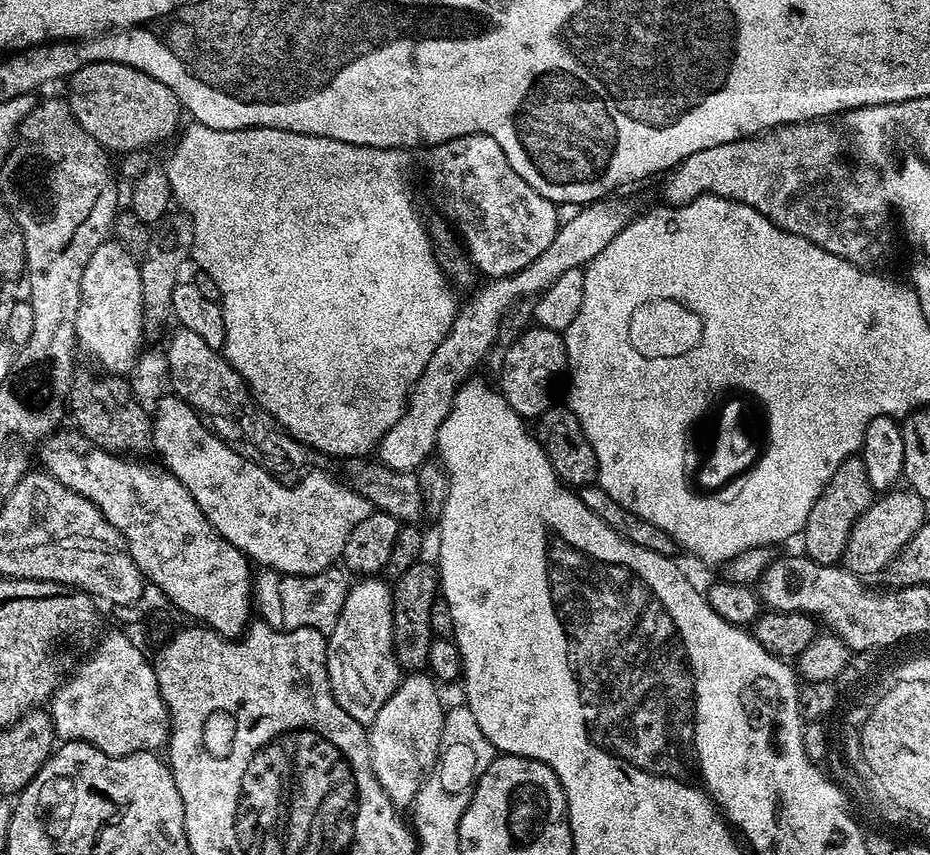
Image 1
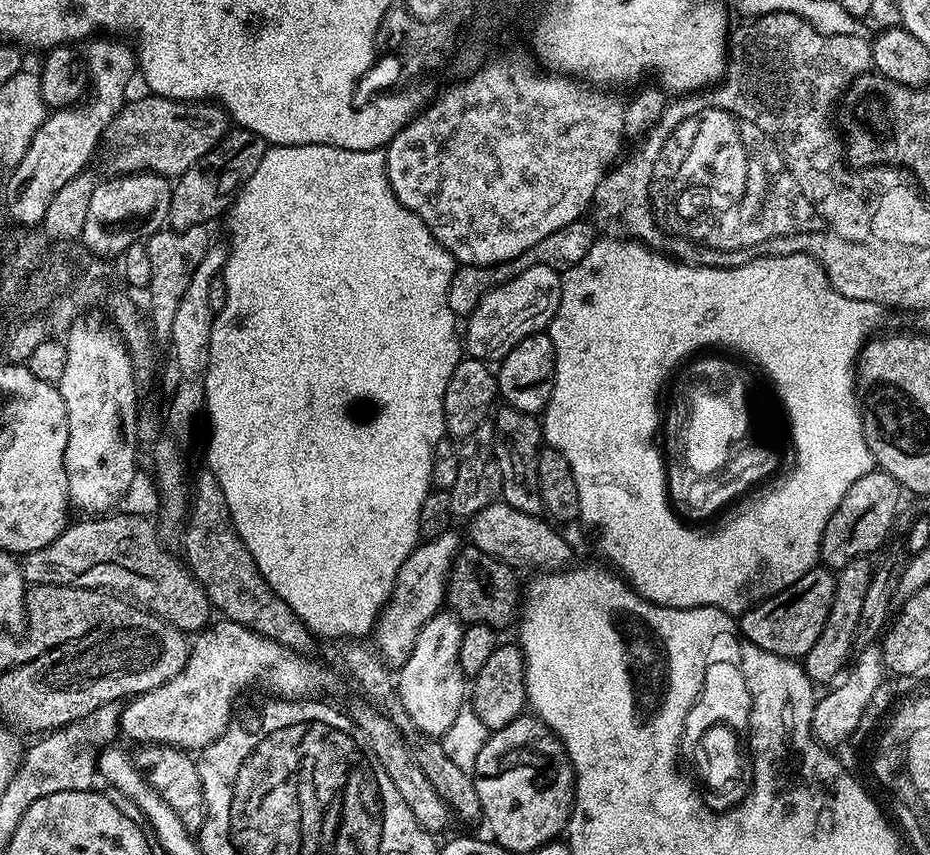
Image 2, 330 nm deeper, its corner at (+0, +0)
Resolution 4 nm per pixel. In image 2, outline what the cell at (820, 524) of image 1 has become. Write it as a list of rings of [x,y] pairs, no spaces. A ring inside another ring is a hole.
[[[864,558],[852,560],[846,567],[835,573],[834,602],[830,614],[826,618],[826,626],[822,630],[822,634],[818,634],[818,642],[814,642],[814,646],[802,664],[803,671],[808,673],[809,681],[832,680],[836,675],[839,677],[845,671],[846,665],[853,655],[855,627],[858,625],[862,602],[865,601],[866,590],[870,587],[874,573],[873,566],[868,565],[868,562]],[[848,655],[850,655],[849,660]],[[844,663],[846,663],[845,666]]]

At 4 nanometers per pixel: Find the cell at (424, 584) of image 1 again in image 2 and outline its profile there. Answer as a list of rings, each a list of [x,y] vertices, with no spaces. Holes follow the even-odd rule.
[[[471,546],[461,547],[446,581],[446,604],[461,621],[468,624],[489,624],[503,630],[518,616],[518,605],[522,600],[522,588],[516,585],[517,573],[512,565],[503,564],[498,558]]]

